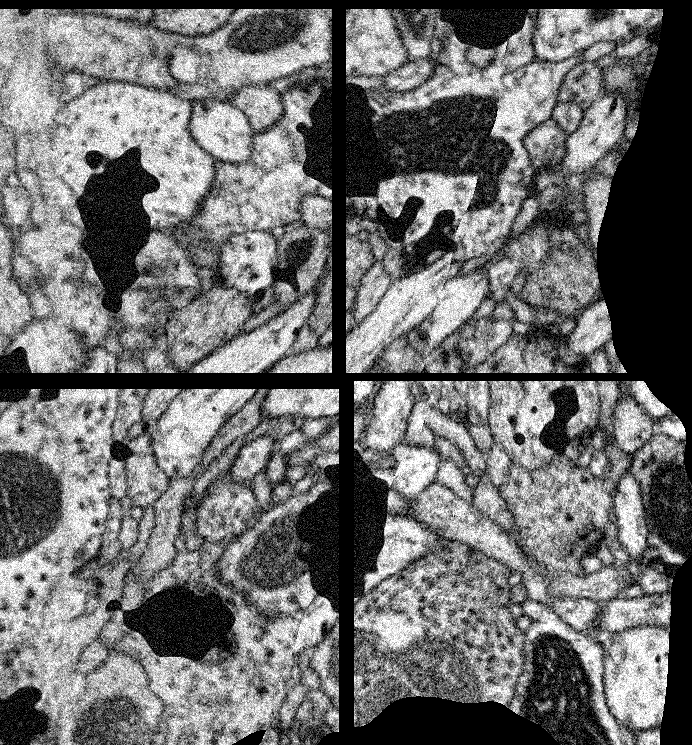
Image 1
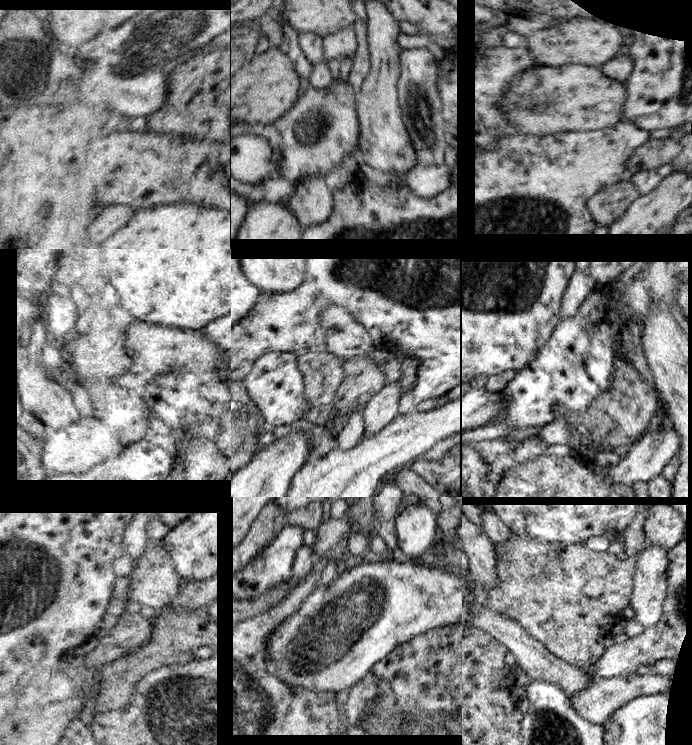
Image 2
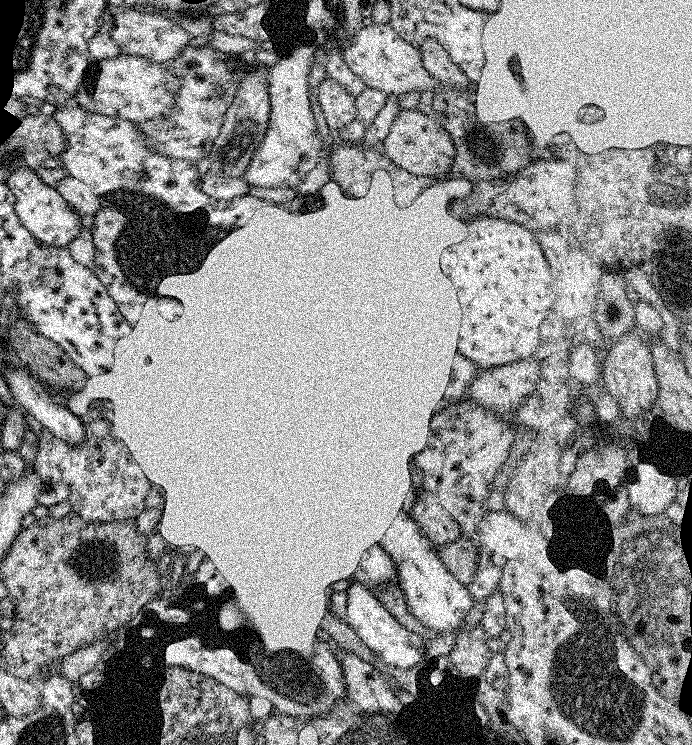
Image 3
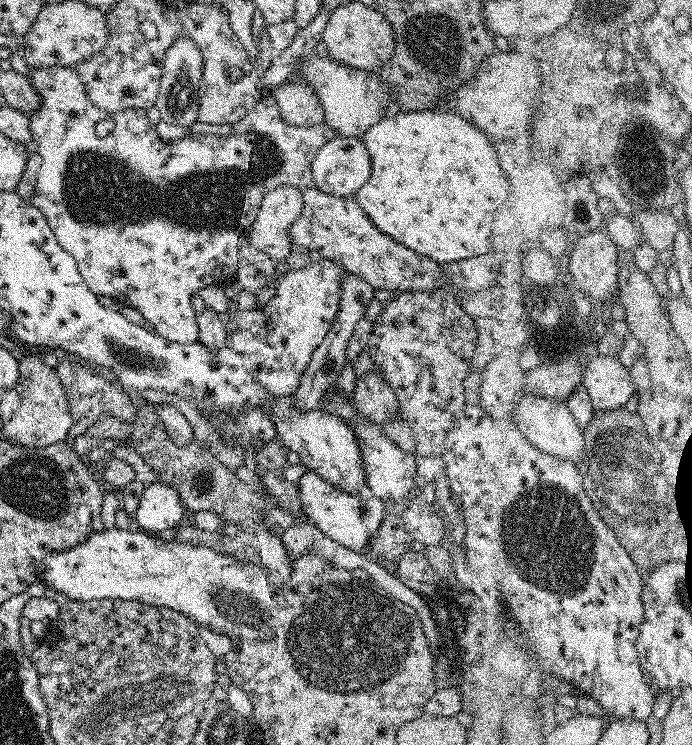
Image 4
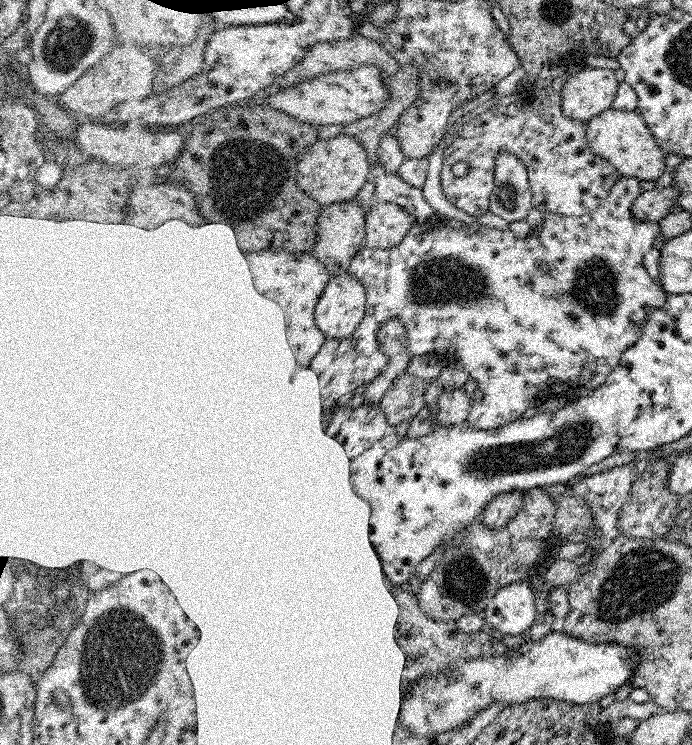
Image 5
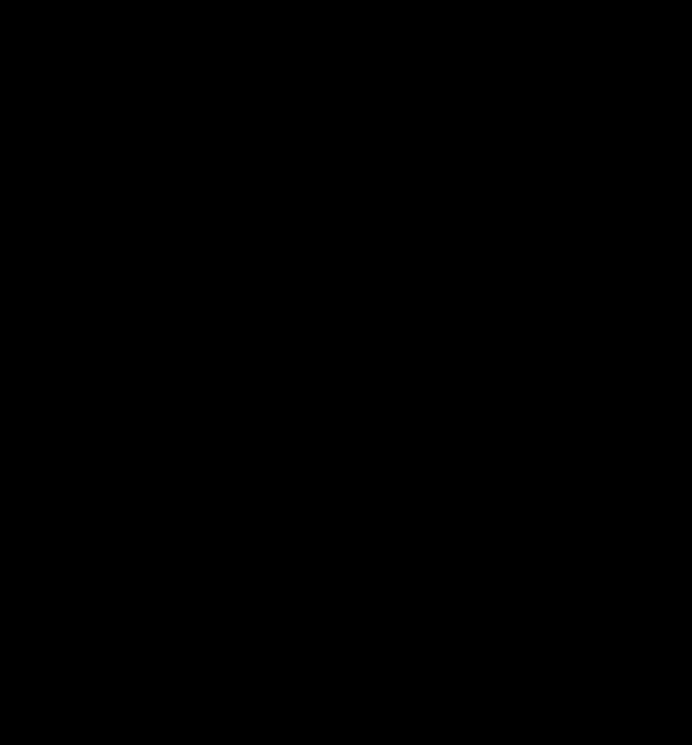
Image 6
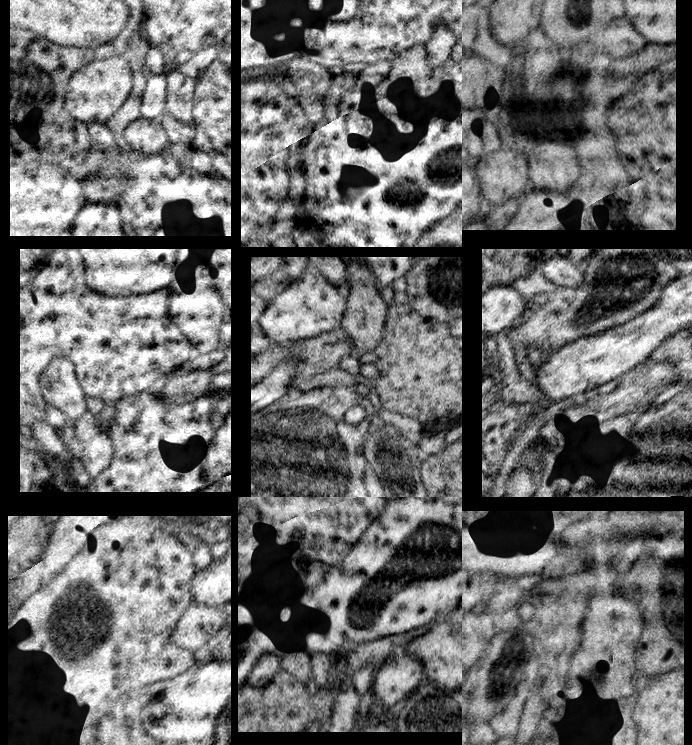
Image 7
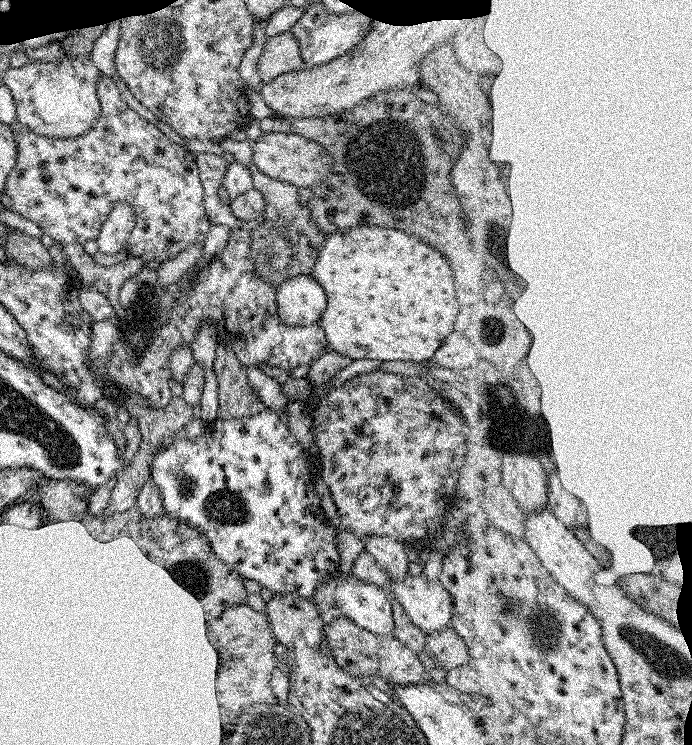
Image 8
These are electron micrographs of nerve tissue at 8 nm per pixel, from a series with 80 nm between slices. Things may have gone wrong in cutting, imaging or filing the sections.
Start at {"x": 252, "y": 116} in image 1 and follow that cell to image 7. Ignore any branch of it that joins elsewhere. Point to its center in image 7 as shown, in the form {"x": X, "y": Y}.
{"x": 144, "y": 134}

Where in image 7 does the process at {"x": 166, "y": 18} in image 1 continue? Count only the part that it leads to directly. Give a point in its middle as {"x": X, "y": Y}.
{"x": 97, "y": 90}

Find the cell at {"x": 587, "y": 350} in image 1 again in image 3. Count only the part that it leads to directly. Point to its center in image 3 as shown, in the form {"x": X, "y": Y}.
{"x": 26, "y": 391}

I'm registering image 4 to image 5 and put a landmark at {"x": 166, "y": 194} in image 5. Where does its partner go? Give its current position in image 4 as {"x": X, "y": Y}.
{"x": 508, "y": 62}

